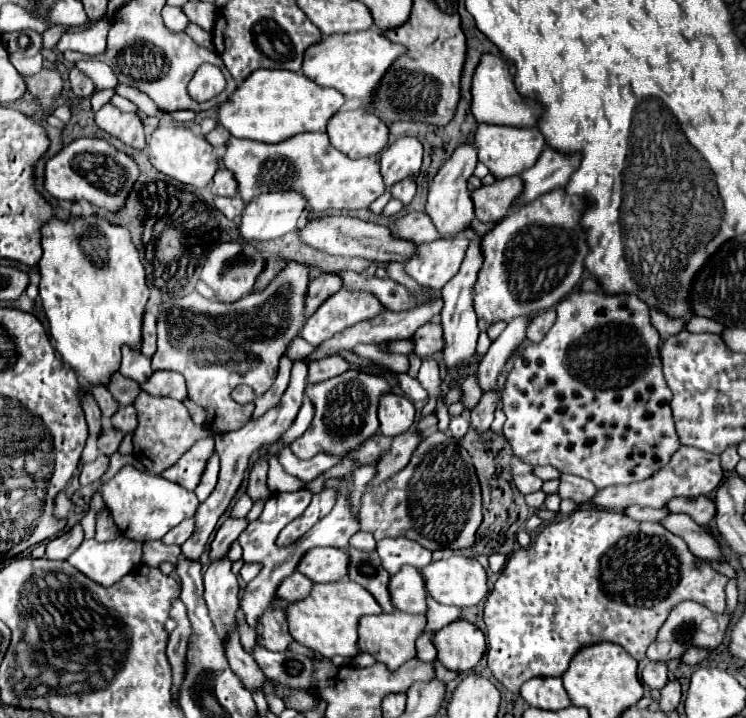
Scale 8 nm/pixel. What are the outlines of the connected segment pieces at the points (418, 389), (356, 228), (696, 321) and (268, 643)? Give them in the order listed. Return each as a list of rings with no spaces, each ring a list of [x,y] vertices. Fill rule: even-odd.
[[[399,373],[397,379],[399,379],[399,387],[411,401],[427,401],[427,391],[421,387],[421,383],[417,379],[409,377],[407,373]]]
[[[325,215],[319,219],[313,219],[307,223],[307,227],[301,231],[301,239],[319,249],[325,251],[329,255],[343,255],[343,257],[361,257],[373,263],[405,263],[405,259],[411,259],[411,255],[415,255],[417,245],[407,241],[407,239],[399,239],[391,235],[391,229],[373,221],[363,221],[359,217],[349,217],[349,215]]]
[[[693,317],[685,325],[685,329],[691,331],[691,333],[703,333],[703,331],[707,331],[707,333],[721,333],[725,327],[721,323],[717,323],[717,321],[713,321],[713,319],[707,319],[707,317]]]
[[[267,609],[261,615],[261,627],[257,631],[257,643],[267,647],[269,651],[287,651],[293,643],[293,637],[287,629],[287,613],[285,609]]]

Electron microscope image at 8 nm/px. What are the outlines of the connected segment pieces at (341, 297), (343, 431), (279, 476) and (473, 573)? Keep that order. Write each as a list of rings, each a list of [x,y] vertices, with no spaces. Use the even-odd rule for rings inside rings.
[[[341,289],[315,311],[315,315],[305,323],[301,335],[311,345],[319,345],[335,333],[363,319],[371,319],[381,311],[383,305],[375,299],[375,295],[365,291]]]
[[[351,367],[343,375],[327,379],[323,383],[309,383],[305,393],[315,407],[315,417],[311,421],[311,427],[291,443],[291,451],[299,459],[311,459],[317,453],[345,455],[355,451],[355,447],[365,443],[371,435],[379,433],[377,407],[379,397],[387,391],[391,391],[391,383],[387,377],[373,375],[357,367]]]
[[[275,449],[275,453],[271,455],[269,459],[269,479],[267,479],[267,485],[269,485],[269,491],[271,493],[279,493],[279,491],[297,491],[299,487],[303,487],[305,483],[299,481],[297,477],[291,477],[283,471],[283,467],[279,465],[277,461],[277,455],[279,455],[279,449]]]
[[[457,555],[457,557],[451,557],[451,559],[441,559],[441,561],[435,561],[435,563],[429,563],[427,567],[423,567],[421,573],[425,577],[425,585],[427,585],[429,595],[443,605],[453,605],[453,607],[459,607],[459,609],[475,607],[489,593],[487,571],[483,569],[483,565],[475,557]]]

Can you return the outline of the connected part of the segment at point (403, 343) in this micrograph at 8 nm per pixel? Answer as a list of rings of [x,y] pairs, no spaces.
[[[410,339],[392,340],[387,342],[387,348],[392,354],[409,355],[413,352],[414,344]]]

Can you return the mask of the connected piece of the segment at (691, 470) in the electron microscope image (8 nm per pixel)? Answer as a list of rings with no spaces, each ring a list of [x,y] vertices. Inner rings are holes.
[[[681,445],[679,451],[669,459],[669,463],[665,467],[661,467],[655,475],[651,475],[651,477],[647,477],[645,481],[639,481],[639,483],[613,485],[613,487],[601,489],[595,495],[593,503],[597,507],[615,509],[615,511],[623,511],[627,505],[643,505],[643,507],[661,509],[673,497],[697,497],[697,495],[710,494],[722,483],[724,477],[719,455],[711,455],[707,451]]]

